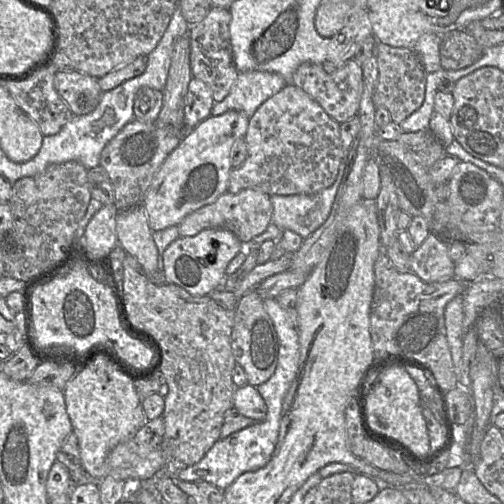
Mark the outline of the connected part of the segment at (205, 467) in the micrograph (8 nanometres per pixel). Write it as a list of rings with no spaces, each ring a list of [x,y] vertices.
[[[230,435],[219,439],[199,462],[183,468],[176,477],[185,482],[205,481],[224,491],[240,475],[260,469],[259,463],[263,460],[261,452],[258,452],[256,447],[251,451],[244,448],[246,448],[246,437],[231,437]]]

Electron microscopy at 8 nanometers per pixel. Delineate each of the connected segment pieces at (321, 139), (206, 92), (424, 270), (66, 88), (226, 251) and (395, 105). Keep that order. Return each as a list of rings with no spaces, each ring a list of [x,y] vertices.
[[[288,83],[282,90],[263,102],[255,113],[250,117],[248,129],[244,136],[244,140],[247,145],[247,158],[245,162],[238,168],[231,171],[228,193],[238,193],[244,189],[256,189],[260,190],[269,196],[271,195],[292,195],[292,194],[318,194],[323,189],[331,186],[338,176],[344,175],[346,169],[346,157],[347,151],[343,148],[341,135],[340,135],[340,123],[333,120],[326,111],[307,93],[302,89],[296,87],[292,83]]]
[[[193,77],[185,96],[184,127],[191,130],[209,118],[214,103],[211,89],[204,82]]]
[[[430,233],[409,255],[409,267],[413,273],[427,282],[453,279],[455,262],[450,258],[448,251],[448,241]]]
[[[56,71],[54,86],[73,115],[85,115],[94,111],[104,93],[98,78],[79,71]]]
[[[208,228],[195,236],[180,236],[161,254],[160,272],[167,282],[184,288],[194,296],[209,296],[222,283],[228,264],[242,248],[243,242],[226,229]]]
[[[378,43],[376,59],[379,76],[372,95],[373,103],[388,110],[392,122],[400,124],[423,104],[427,72],[413,49]]]

